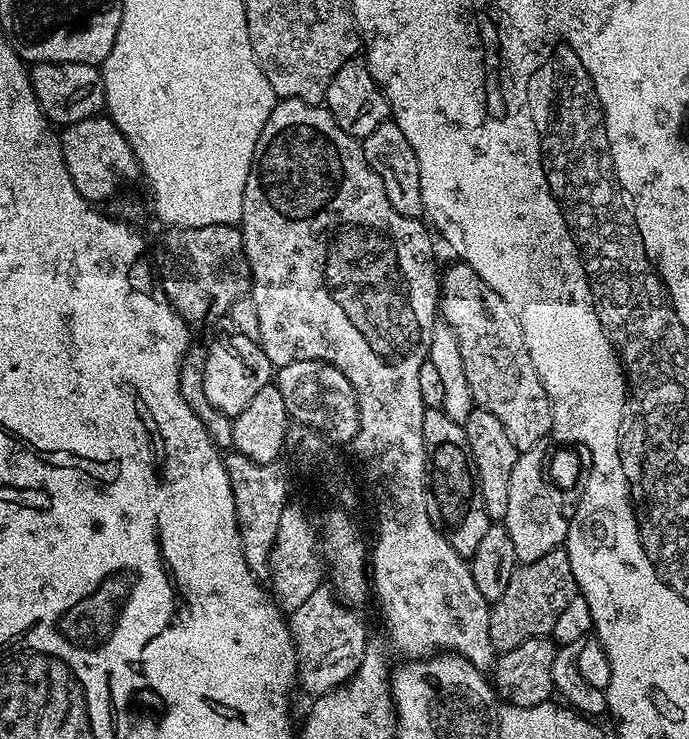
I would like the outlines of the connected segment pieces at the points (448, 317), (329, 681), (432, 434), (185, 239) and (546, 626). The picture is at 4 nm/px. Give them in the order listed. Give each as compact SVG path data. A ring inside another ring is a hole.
M463 262L455 263L450 265L445 272L443 269L442 275L439 277L440 302L438 305L438 316L443 323L450 326L454 338L458 338L458 350L462 350L462 366L466 366L466 382L470 382L472 403L475 407L482 410L490 410L490 414L494 414L494 418L498 418L498 422L502 422L502 426L506 426L506 434L510 438L510 442L514 442L517 453L543 445L545 443L543 440L549 439L552 430L552 399L546 394L546 390L534 370L534 362L530 362L530 354L526 350L526 342L522 338L522 326L518 326L518 318L514 318L514 314L510 314L510 306L506 306L506 302L502 302L502 298L498 298L498 294L494 294L494 290L490 290L490 286L486 286L486 282L482 282L482 278L478 278L478 274L474 274L474 270L469 264Z
M322 586L287 617L292 643L296 645L296 679L299 687L312 692L313 697L347 685L358 670L370 637L356 612L345 607L331 587Z
M425 408L422 418L422 438L424 439L424 471L426 473L426 510L430 514L430 522L450 542L458 555L471 558L474 550L482 542L490 523L486 514L486 506L482 502L482 494L478 486L476 468L472 465L470 446L466 442L464 425L454 422L447 416L443 408Z
M237 225L169 227L165 232L168 233L161 238L156 256L154 252L158 283L185 324L195 326L206 323L215 314L216 308L227 309L237 299L236 288L249 287L248 259L244 256L242 234Z
M561 546L550 550L550 554L542 554L542 558L534 558L534 562L520 564L514 574L510 574L510 583L498 598L489 607L488 617L490 618L490 642L497 653L514 650L514 646L522 646L530 638L539 636L551 637L554 630L554 621L562 615L562 610L570 603L570 598L578 595L574 570L570 570L570 558L567 547Z

